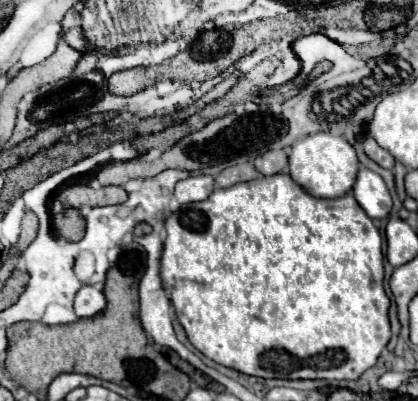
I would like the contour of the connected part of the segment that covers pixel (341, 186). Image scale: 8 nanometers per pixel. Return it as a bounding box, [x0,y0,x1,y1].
[288,132,358,198]

